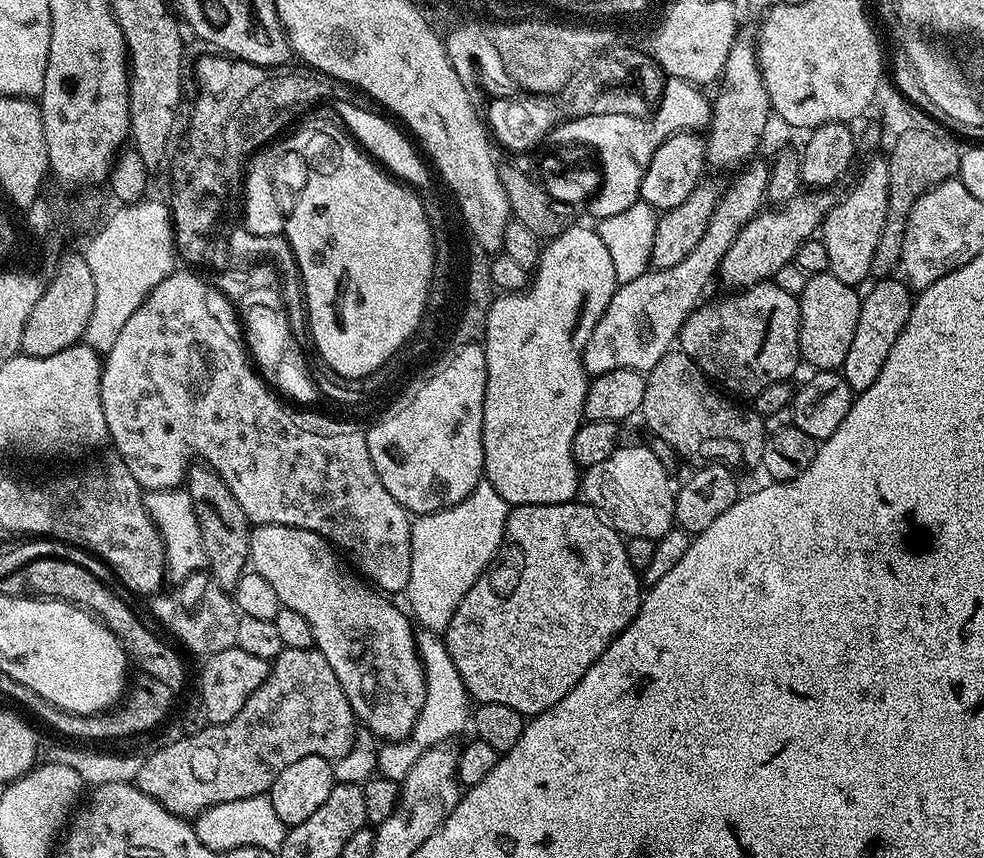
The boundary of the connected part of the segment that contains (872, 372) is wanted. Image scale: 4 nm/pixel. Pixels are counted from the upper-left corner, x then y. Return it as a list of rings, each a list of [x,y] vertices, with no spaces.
[[[880,278],[875,283],[868,293],[863,293],[858,314],[858,330],[854,330],[854,339],[850,342],[850,350],[846,353],[846,362],[842,369],[842,375],[856,394],[874,386],[874,378],[882,374],[882,366],[886,366],[890,346],[894,346],[898,334],[910,318],[914,299],[913,289],[909,288],[903,279]]]

